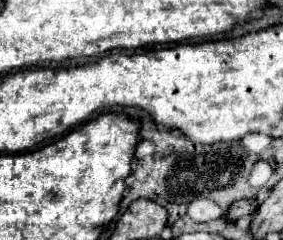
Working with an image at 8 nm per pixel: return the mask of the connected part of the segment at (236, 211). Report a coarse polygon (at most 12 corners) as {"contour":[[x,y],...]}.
{"contour":[[240,200],[228,208],[228,222],[250,216],[254,200]]}

